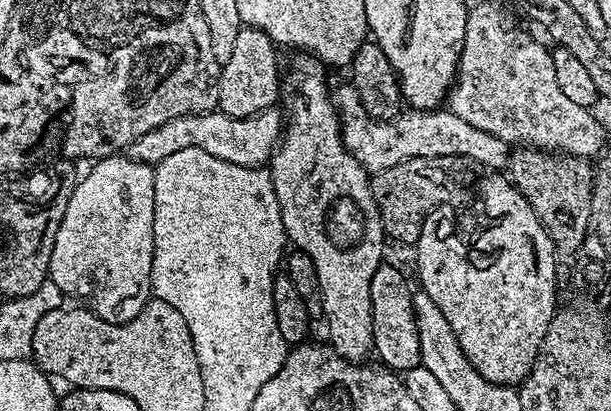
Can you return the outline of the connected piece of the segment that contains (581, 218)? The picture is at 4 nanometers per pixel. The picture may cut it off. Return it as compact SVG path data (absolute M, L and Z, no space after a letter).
M522 146L510 151L505 173L510 182L532 204L536 216L544 224L554 245L555 259L563 267L573 267L588 229L588 216L592 205L594 169L585 158L571 154L535 150Z

